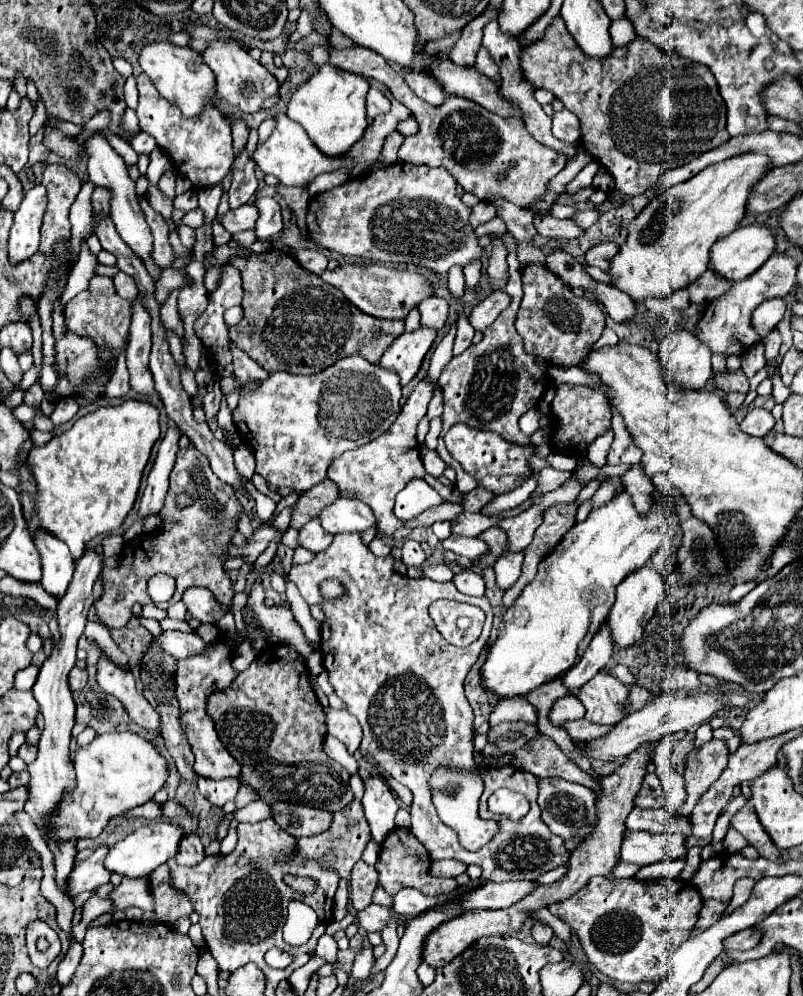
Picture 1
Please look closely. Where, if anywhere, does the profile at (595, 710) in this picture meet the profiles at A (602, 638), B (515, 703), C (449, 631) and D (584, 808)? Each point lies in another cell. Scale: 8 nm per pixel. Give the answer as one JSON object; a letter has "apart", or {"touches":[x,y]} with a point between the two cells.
{"A":{"touches":[590,679]},"B":"apart","C":"apart","D":"apart"}

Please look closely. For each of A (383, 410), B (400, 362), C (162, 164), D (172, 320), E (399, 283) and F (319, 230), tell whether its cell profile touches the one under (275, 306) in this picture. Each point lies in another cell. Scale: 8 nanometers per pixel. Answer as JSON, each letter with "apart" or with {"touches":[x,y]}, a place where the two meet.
{"A":{"touches":[327,366]},"B":{"touches":[390,345]},"C":"apart","D":"apart","E":{"touches":[347,298]},"F":"apart"}

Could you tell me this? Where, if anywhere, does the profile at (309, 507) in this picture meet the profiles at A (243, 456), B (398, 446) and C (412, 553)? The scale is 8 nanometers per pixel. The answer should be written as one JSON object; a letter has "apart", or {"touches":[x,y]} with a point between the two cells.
{"A":"apart","B":{"touches":[333,481]},"C":"apart"}

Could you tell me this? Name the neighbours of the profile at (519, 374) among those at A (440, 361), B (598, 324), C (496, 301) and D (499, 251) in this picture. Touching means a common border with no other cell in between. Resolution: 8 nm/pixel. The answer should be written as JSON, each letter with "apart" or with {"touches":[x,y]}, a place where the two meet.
{"A":{"touches":[444,367]},"B":{"touches":[515,319]},"C":{"touches":[502,311]},"D":{"touches":[507,270]}}

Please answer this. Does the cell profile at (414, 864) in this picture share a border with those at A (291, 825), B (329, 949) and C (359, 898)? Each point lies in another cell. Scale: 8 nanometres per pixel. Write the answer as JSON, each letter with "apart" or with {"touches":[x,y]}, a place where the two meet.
{"A":"apart","B":"apart","C":{"touches":[377,874]}}

